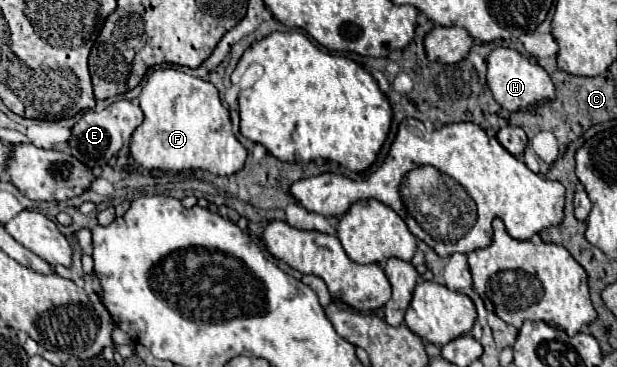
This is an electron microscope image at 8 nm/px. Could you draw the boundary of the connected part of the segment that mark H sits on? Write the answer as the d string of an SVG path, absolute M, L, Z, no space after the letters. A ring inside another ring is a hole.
M494 48L490 52L490 56L486 58L488 64L488 86L496 98L496 102L500 106L504 106L506 110L514 112L514 110L526 110L528 106L542 102L542 100L554 100L556 98L556 90L554 84L548 76L548 72L540 66L530 62L526 56L522 56L518 50L512 48Z

